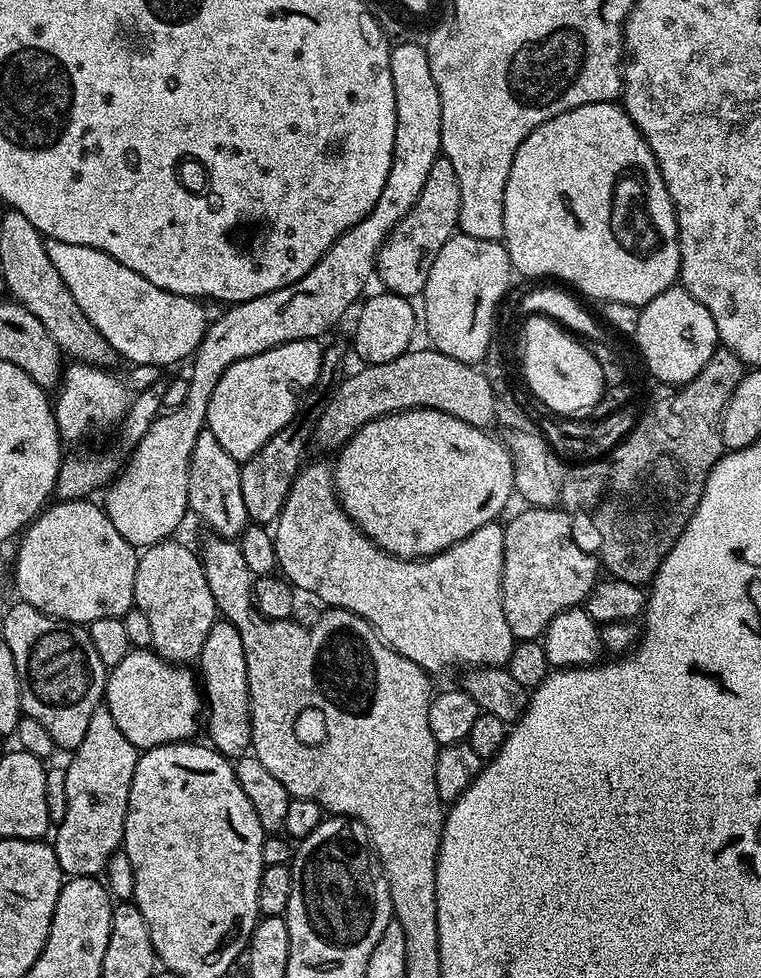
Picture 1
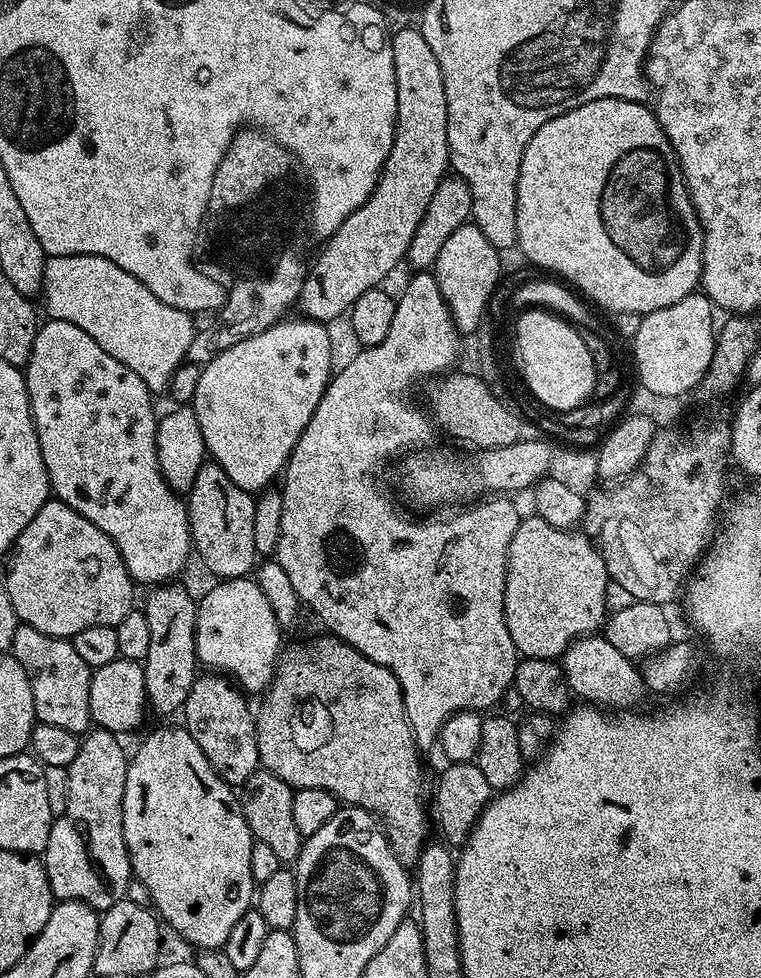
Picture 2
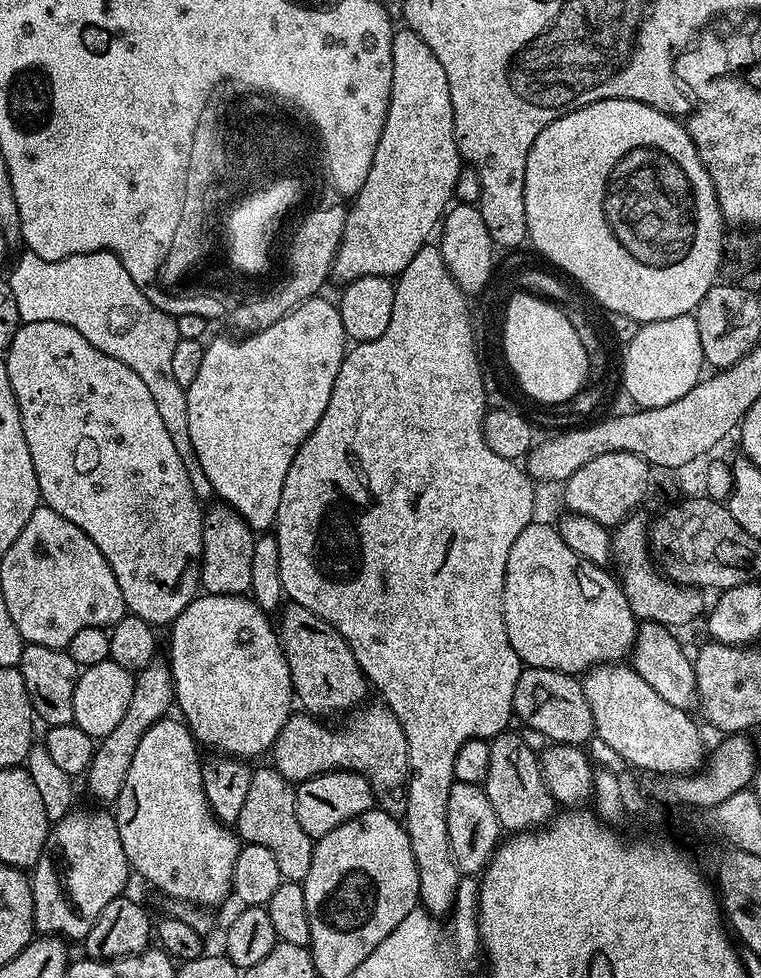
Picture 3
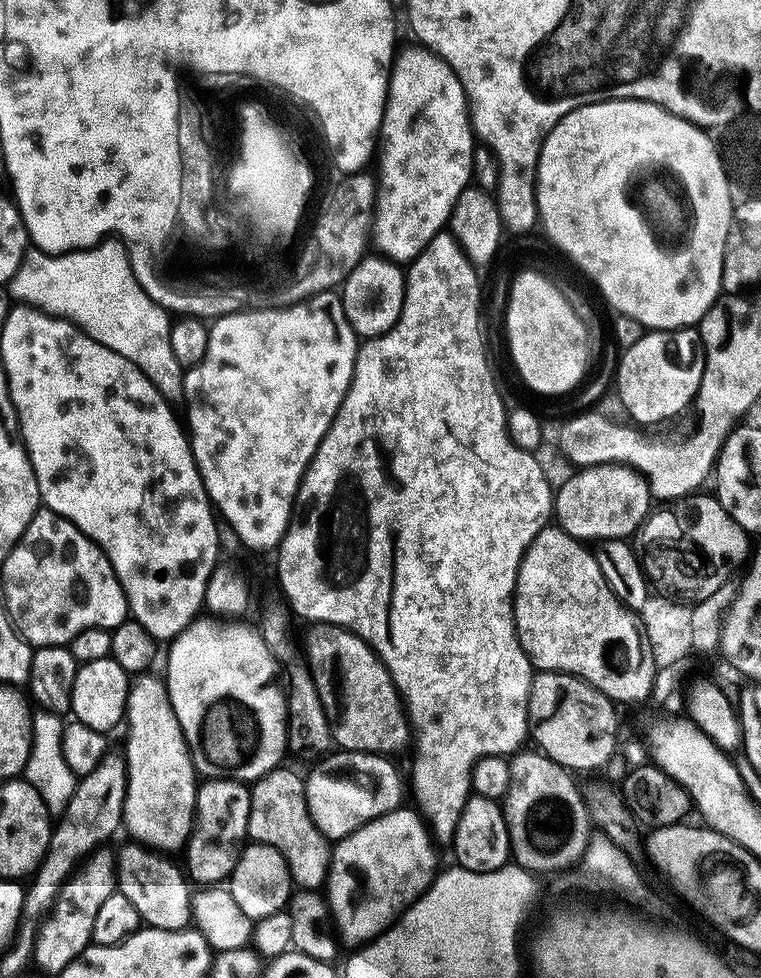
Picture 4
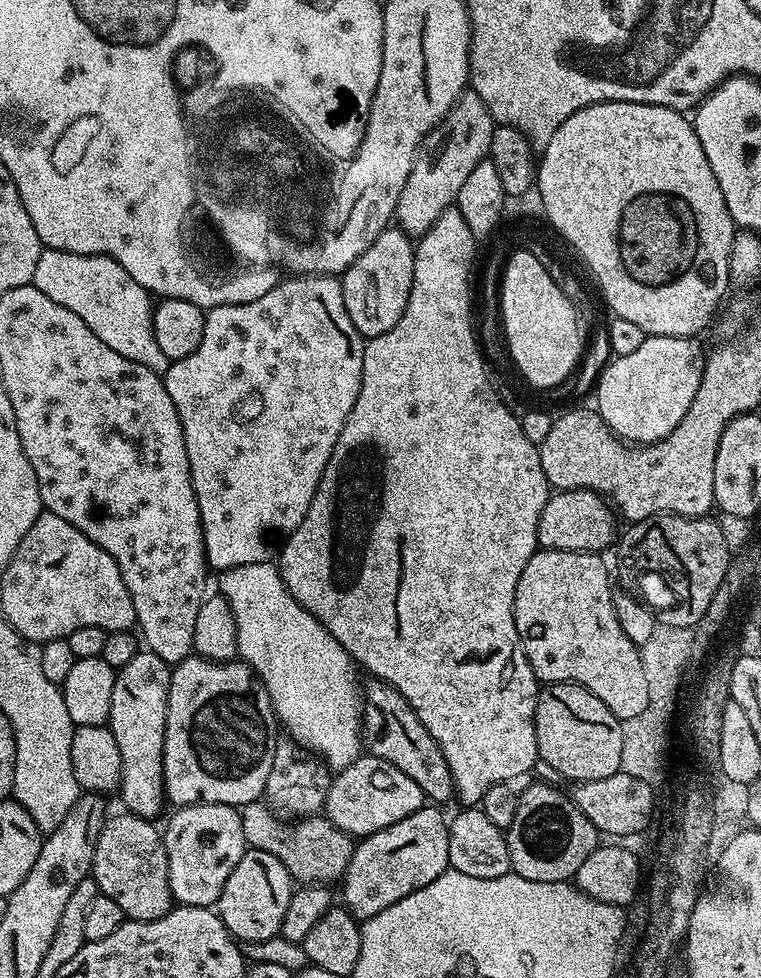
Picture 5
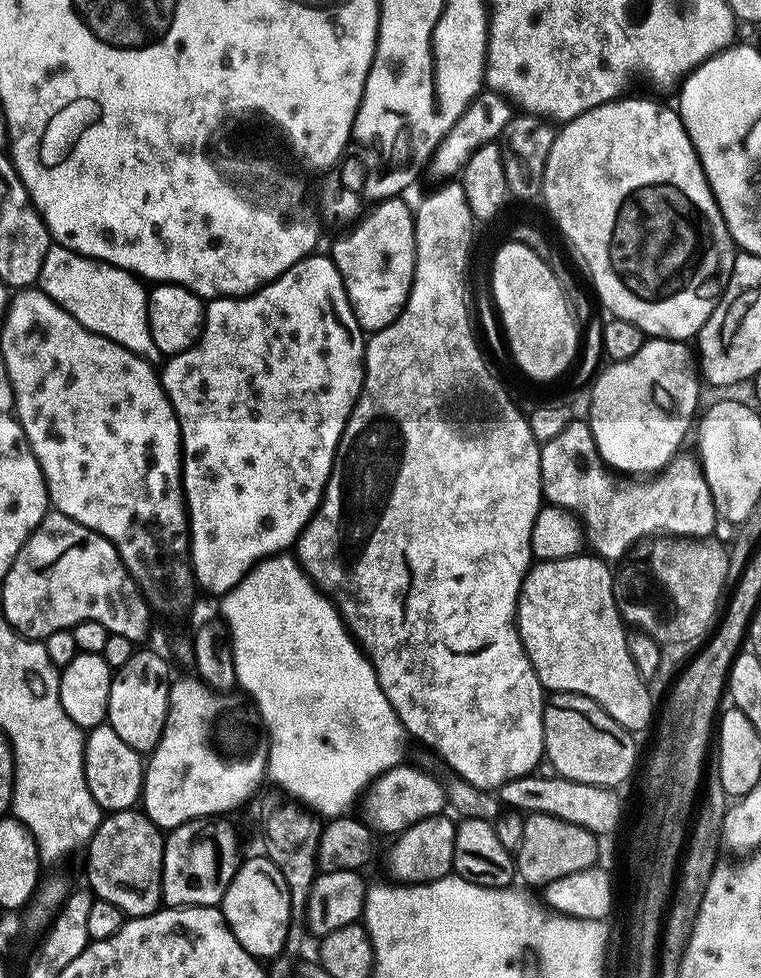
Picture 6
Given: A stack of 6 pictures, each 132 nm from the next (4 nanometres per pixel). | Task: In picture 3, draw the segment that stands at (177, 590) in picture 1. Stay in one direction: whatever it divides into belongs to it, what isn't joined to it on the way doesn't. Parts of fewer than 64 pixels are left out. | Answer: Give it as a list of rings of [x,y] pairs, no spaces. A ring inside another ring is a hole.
[[[153,662],[141,672],[135,673],[134,698],[130,698],[126,715],[122,717],[122,722],[118,722],[118,727],[110,730],[110,734],[102,737],[96,745],[96,753],[86,773],[88,792],[96,800],[119,800],[126,774],[130,774],[130,762],[134,762],[134,750],[138,750],[138,742],[142,742],[142,736],[146,734],[146,730],[150,730],[150,726],[165,719],[171,713],[168,711],[173,711],[176,686],[172,680],[172,669],[167,663],[160,663]]]

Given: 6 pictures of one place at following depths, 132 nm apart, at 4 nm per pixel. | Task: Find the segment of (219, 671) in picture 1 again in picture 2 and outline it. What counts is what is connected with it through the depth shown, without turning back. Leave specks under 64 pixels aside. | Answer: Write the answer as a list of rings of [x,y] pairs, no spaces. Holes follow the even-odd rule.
[[[223,674],[197,675],[194,686],[182,709],[183,727],[202,746],[202,754],[214,766],[223,780],[233,786],[242,786],[261,767],[256,737],[256,718],[248,709],[249,697],[229,677]]]

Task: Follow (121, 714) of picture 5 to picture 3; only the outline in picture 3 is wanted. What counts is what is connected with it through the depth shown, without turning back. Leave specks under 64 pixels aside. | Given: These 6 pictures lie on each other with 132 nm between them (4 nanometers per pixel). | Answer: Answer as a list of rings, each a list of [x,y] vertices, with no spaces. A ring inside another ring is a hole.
[[[165,718],[159,720],[154,726],[150,726],[150,730],[146,730],[146,734],[142,736],[142,742],[138,742],[138,750],[134,750],[134,762],[130,762],[130,774],[126,774],[126,782],[120,791],[120,798],[114,804],[116,825],[118,834],[122,838],[122,850],[126,850],[126,858],[135,875],[137,872],[138,875],[145,876],[154,887],[161,888],[167,895],[166,897],[173,900],[184,899],[186,902],[198,905],[213,906],[212,904],[222,903],[232,892],[232,879],[236,873],[236,859],[240,853],[242,841],[229,825],[216,819],[211,806],[208,805],[208,798],[204,793],[204,768],[202,763],[200,764],[199,754],[196,753],[196,748],[198,749],[196,737],[192,735],[187,723],[181,722],[179,719],[176,719],[177,721],[172,719]]]

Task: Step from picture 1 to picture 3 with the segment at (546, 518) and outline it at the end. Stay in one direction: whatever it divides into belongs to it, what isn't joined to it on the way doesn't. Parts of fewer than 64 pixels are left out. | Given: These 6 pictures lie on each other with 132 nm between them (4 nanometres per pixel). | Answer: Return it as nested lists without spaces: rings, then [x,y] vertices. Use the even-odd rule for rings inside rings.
[[[533,522],[518,534],[518,538],[514,538],[510,558],[506,558],[504,621],[508,641],[514,654],[518,654],[521,665],[583,674],[598,664],[624,662],[631,657],[632,649],[636,647],[638,621],[630,610],[630,602],[620,587],[619,579],[608,571],[607,567],[600,567],[574,554],[553,526]]]

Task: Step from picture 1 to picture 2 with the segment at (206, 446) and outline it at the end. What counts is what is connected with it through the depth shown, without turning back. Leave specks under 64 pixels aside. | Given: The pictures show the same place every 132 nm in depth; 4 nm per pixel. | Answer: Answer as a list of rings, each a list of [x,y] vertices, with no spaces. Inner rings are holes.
[[[205,462],[194,478],[194,486],[186,493],[188,521],[192,531],[195,555],[220,580],[233,580],[248,576],[257,567],[258,557],[254,546],[253,493],[234,486],[230,474],[215,462]]]

